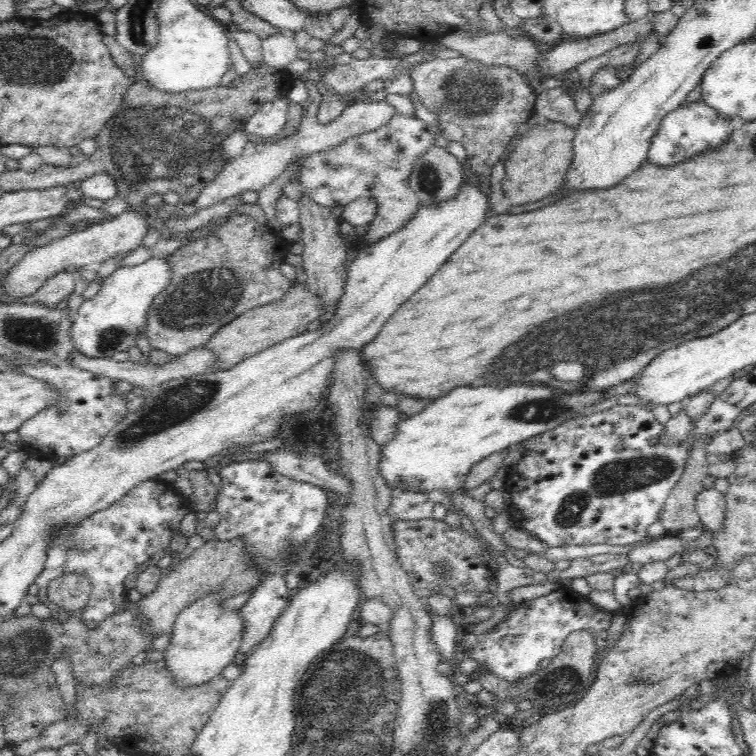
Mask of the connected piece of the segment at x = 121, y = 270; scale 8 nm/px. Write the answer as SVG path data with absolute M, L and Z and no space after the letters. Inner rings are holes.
M164 256L164 258L157 259L148 259L142 264L138 264L135 266L124 266L118 267L110 276L104 278L101 284L101 289L95 294L90 300L80 300L75 302L74 305L74 313L73 313L73 325L72 325L72 340L76 342L75 350L88 358L108 358L112 356L114 352L124 352L128 347L135 345L136 346L136 338L138 338L138 332L142 330L145 334L145 328L147 325L147 316L148 309L150 305L153 303L154 297L157 297L169 284L171 281L172 275L169 269L169 256Z

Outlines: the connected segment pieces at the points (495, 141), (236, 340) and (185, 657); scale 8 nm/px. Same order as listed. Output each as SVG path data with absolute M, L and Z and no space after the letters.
M461 56L455 58L428 59L416 63L410 72L414 91L422 105L439 115L438 127L445 133L449 142L460 142L467 153L467 163L472 167L473 180L482 183L486 195L490 194L492 168L500 162L505 145L517 134L518 127L524 124L535 112L537 96L526 82L527 77L511 66L486 66L478 60Z
M295 282L286 292L284 298L276 302L270 302L266 306L258 306L241 314L232 322L218 329L212 338L206 342L205 347L211 350L217 358L216 371L224 371L232 368L235 364L246 360L254 354L266 350L286 338L302 334L315 326L316 320L323 313L321 298L305 289L305 285Z
M213 593L178 614L171 631L172 640L168 648L158 655L178 686L198 686L221 675L225 666L241 661L238 652L242 646L244 621L240 617L240 610L230 611L225 608L224 602L224 599L220 599L220 593Z

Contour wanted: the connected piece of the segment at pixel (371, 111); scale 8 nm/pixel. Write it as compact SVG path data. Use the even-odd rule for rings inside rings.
M314 80L304 81L311 103L307 106L307 114L299 125L298 132L277 143L254 143L248 140L242 154L235 160L224 166L224 169L216 178L205 184L200 194L193 200L193 206L197 209L208 208L212 204L218 204L226 198L239 196L247 190L260 191L266 184L278 178L288 164L295 160L300 161L312 154L325 152L335 148L341 142L350 137L354 137L369 131L377 130L385 126L397 113L396 108L388 104L386 100L382 102L364 102L360 99L352 100L350 105L331 124L318 123L318 110L322 102L322 96Z

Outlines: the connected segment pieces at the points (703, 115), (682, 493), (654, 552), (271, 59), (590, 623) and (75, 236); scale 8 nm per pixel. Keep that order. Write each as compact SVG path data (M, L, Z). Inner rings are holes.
M699 100L692 104L684 102L682 107L672 110L660 124L650 143L647 160L656 166L670 166L682 160L690 160L690 156L704 154L714 148L722 148L729 142L738 127L735 120L718 115L716 110L710 109L704 101Z
M710 437L698 439L691 446L682 476L665 500L660 519L667 532L689 528L705 529L696 512L695 500L697 494L703 490L705 478L708 476L706 448L710 441Z
M667 535L660 536L653 541L636 545L627 556L630 564L633 562L640 562L644 564L650 561L668 560L674 554L680 554L683 550L684 540L677 537L669 537Z
M276 33L261 42L263 62L268 66L286 68L297 59L299 48L294 38Z
M562 584L560 589L548 596L518 604L508 619L480 636L463 632L459 642L464 652L469 653L480 666L488 667L492 673L516 684L534 674L542 666L542 660L551 662L556 659L561 654L566 638L577 630L590 629L597 649L604 649L607 646L608 629L615 615Z
M127 210L100 224L90 224L82 232L73 232L70 236L54 240L52 244L34 247L5 274L3 280L5 296L9 296L9 298L32 296L40 290L47 278L66 270L66 268L95 267L120 253L136 250L142 246L144 236L150 230L152 228L149 228L144 213L139 210Z

